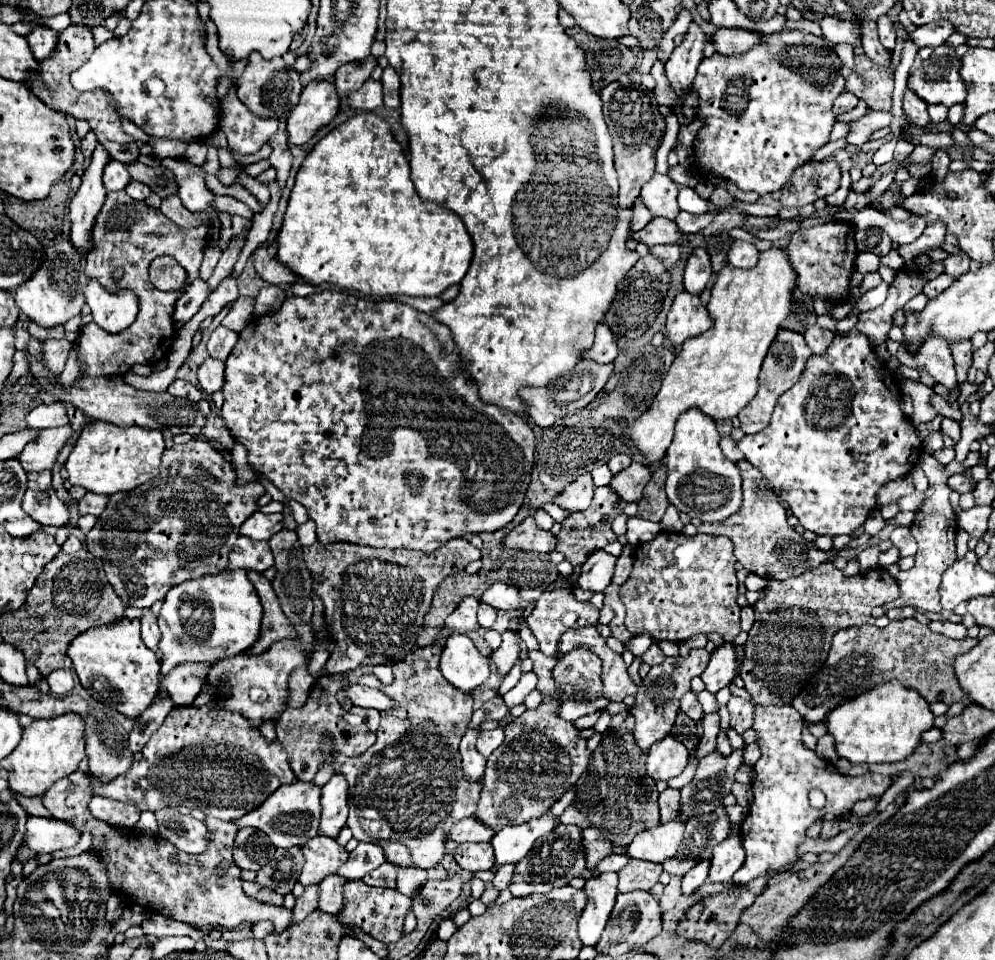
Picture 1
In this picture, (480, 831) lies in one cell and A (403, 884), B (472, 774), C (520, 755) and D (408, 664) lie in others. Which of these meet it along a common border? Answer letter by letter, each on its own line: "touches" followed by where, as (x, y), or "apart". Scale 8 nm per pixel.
A: apart
B: apart
C: touches (483, 823)
D: touches (453, 825)

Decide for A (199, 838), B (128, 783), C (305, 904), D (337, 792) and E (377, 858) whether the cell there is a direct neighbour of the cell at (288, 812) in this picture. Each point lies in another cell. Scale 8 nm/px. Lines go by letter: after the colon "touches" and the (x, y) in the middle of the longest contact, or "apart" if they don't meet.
A: apart
B: touches (264, 800)
C: apart
D: touches (320, 810)
E: apart

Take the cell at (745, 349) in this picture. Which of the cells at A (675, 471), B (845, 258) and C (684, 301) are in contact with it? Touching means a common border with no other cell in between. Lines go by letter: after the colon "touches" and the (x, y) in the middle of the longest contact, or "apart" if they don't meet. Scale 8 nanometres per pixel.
A: touches (676, 422)
B: touches (791, 267)
C: touches (702, 332)

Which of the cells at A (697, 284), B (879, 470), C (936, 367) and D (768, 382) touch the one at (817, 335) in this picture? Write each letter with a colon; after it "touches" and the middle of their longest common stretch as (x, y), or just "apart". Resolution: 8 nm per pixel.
A: apart
B: touches (827, 347)
C: apart
D: touches (807, 344)

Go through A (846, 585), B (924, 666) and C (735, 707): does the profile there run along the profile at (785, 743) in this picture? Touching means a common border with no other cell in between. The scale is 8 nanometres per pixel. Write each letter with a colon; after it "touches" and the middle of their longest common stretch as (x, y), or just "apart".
A: touches (773, 704)
B: touches (799, 714)
C: touches (752, 715)

